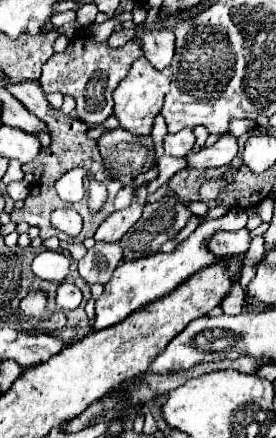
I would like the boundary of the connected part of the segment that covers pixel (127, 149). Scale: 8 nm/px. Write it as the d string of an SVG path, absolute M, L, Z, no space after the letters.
M118 127L96 139L96 145L104 157L108 173L122 183L130 183L136 175L146 173L154 165L154 147L148 135L130 135Z

